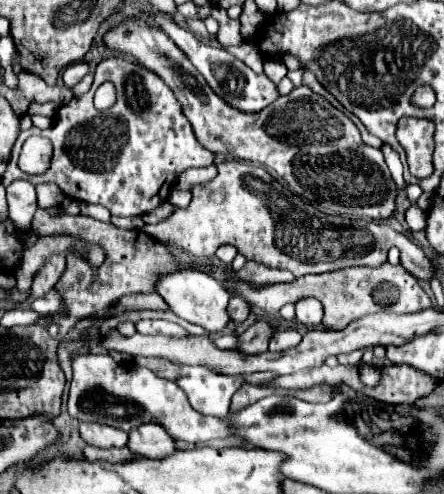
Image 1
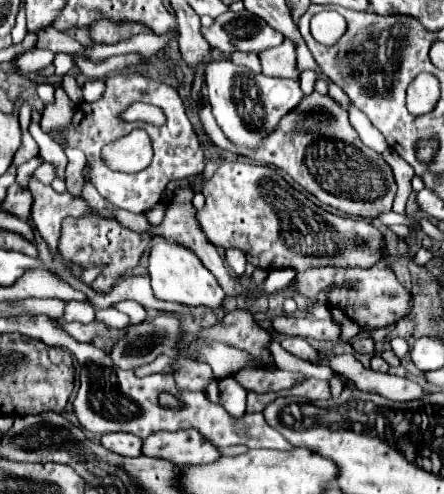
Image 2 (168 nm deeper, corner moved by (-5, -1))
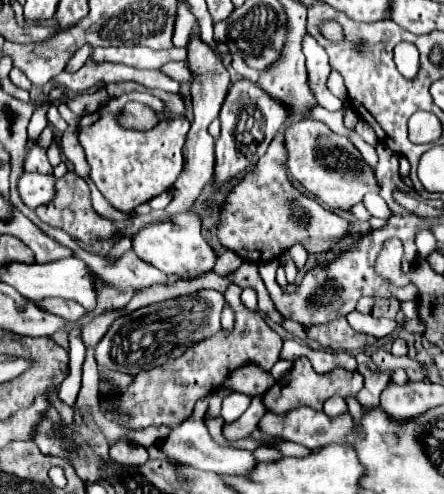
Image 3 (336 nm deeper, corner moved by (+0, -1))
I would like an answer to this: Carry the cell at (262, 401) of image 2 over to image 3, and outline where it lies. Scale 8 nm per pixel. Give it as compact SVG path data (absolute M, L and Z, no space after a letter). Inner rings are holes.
M298 357L292 365L292 369L288 373L284 373L274 385L272 389L266 391L264 395L264 405L268 411L276 413L276 415L286 415L288 411L296 409L296 407L312 407L316 411L322 409L324 401L332 395L340 395L340 397L354 397L364 385L364 377L358 371L346 371L346 369L334 369L328 373L316 373L312 369L312 363L306 357Z

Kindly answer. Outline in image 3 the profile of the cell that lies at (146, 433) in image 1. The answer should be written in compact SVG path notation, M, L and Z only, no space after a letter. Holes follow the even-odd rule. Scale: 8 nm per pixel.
M211 395L206 399L197 401L192 415L188 421L184 421L180 427L172 429L170 435L160 443L160 449L168 455L170 461L180 461L182 465L192 465L196 469L202 471L212 471L216 475L230 475L230 477L248 477L248 473L252 473L252 469L256 469L258 459L254 457L252 451L244 451L244 449L232 449L232 447L222 447L218 445L210 435L208 429L204 425L204 413L209 407Z

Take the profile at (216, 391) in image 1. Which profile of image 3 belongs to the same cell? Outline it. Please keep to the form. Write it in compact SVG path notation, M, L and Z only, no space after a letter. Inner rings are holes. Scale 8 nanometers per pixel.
M232 393L230 397L226 397L224 401L230 401L230 419L238 419L250 405L252 397L244 395L244 393Z

